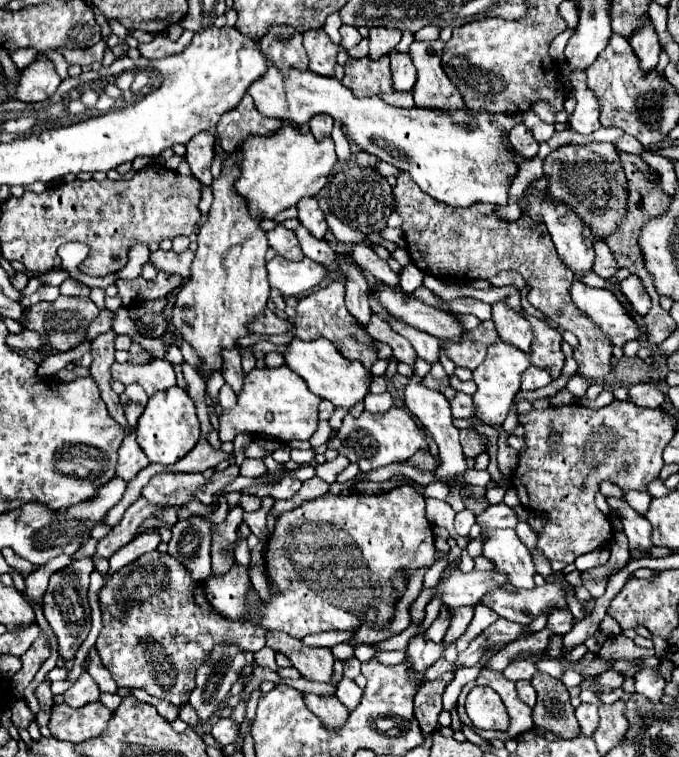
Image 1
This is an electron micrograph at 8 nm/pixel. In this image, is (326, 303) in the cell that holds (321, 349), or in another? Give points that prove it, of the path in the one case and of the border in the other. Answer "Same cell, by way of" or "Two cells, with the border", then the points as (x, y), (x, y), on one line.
Two cells, with the border (288, 345), (292, 338), (299, 338), (308, 342), (320, 338), (328, 339), (348, 360), (360, 361), (364, 368), (371, 371)

